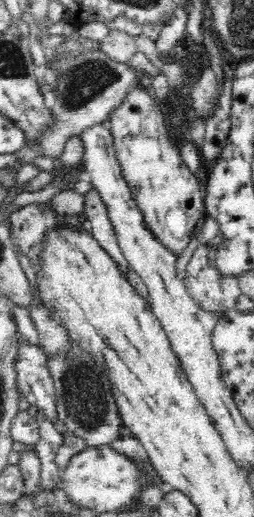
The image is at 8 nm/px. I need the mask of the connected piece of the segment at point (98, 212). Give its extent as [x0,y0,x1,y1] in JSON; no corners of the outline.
[85,189,128,274]

